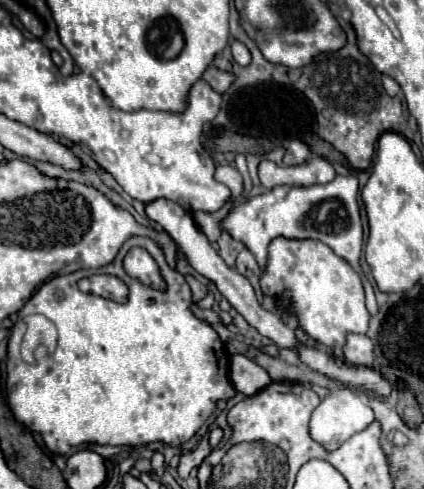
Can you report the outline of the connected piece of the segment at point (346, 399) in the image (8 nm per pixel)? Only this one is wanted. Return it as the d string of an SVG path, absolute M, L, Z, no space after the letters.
M343 386L343 388L337 388L337 390L331 390L323 400L321 404L315 408L313 416L311 416L311 436L323 444L325 448L337 448L341 442L349 440L353 434L357 432L363 432L371 422L375 420L373 416L373 410L367 402L367 396L355 388L349 388L349 386Z

